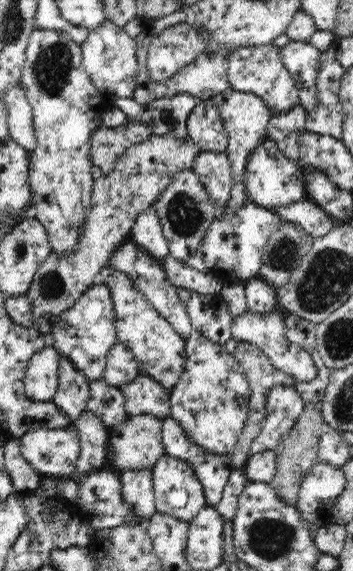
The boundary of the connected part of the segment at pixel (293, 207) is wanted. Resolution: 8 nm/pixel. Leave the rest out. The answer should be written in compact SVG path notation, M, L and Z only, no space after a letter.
M307 198L270 211L285 221L294 222L312 238L325 237L337 224L318 204Z

